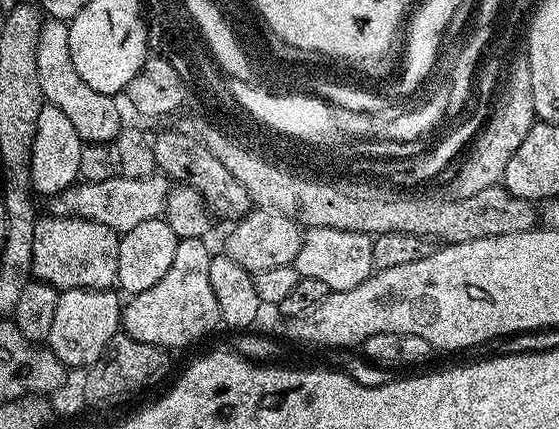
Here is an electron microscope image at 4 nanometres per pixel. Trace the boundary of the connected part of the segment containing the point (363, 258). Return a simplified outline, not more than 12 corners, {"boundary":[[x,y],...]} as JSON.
{"boundary":[[304,229],[292,265],[330,292],[375,271],[373,237]]}

